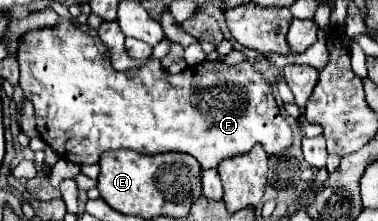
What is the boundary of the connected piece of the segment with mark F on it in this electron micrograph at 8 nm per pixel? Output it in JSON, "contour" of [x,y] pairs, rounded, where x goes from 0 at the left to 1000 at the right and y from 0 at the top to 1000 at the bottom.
{"contour":[[[177,81],[151,90],[146,118],[124,118],[124,127],[93,127],[93,136],[71,136],[56,172],[50,172],[50,317],[56,317],[56,353],[50,380],[61,398],[61,425],[71,452],[82,452],[93,471],[93,507],[98,507],[98,588],[108,606],[108,624],[172,724],[193,733],[193,742],[257,742],[262,706],[278,679],[310,679],[310,670],[341,670],[357,679],[368,697],[421,697],[421,688],[495,688],[505,706],[521,715],[521,733],[532,742],[532,760],[569,760],[579,742],[579,724],[606,715],[606,706],[627,706],[643,697],[653,679],[664,679],[680,643],[690,643],[701,661],[701,679],[712,697],[738,697],[743,679],[754,679],[759,661],[770,661],[770,579],[754,552],[754,534],[738,516],[733,462],[717,425],[712,380],[696,362],[696,335],[680,326],[659,281],[638,281],[627,299],[601,299],[595,281],[532,281],[521,299],[500,299],[474,335],[442,335],[426,299],[421,271],[394,271],[389,290],[368,299],[368,308],[347,308],[336,326],[310,326],[294,299],[288,271],[288,217],[267,190],[262,163],[235,163],[230,145],[198,127]]]}

